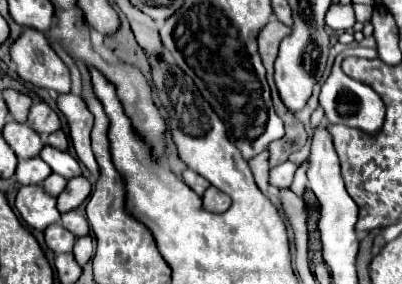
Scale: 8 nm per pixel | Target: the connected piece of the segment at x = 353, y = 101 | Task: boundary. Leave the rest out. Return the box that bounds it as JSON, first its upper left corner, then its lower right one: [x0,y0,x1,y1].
[319,47,385,135]

